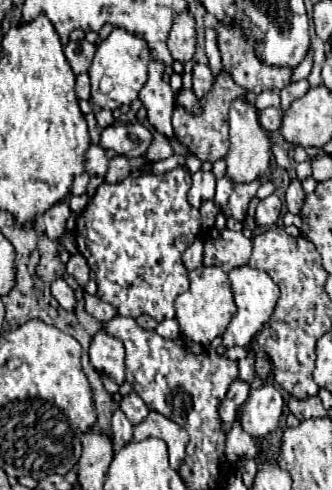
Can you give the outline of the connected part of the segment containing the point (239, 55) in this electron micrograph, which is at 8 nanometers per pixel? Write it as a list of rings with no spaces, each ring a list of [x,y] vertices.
[[[219,22],[219,26],[217,26],[217,44],[219,44],[219,50],[221,50],[221,58],[223,58],[223,70],[235,80],[235,84],[245,88],[249,94],[261,94],[263,90],[281,92],[291,82],[293,68],[267,66],[265,62],[261,62],[259,56],[255,54],[253,42],[243,34],[243,28],[239,24]]]

